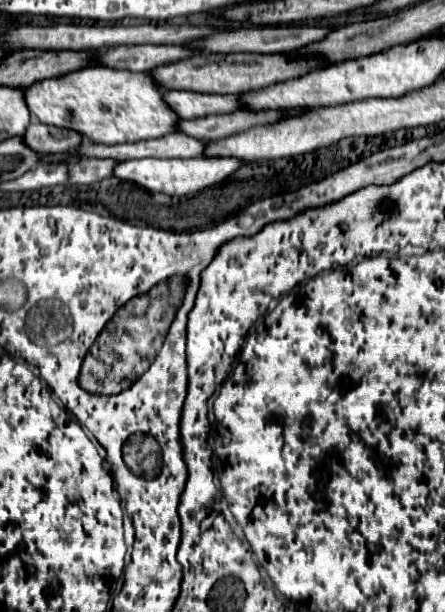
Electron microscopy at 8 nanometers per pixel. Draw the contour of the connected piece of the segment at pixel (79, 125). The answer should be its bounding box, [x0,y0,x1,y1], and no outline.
[23,66,177,144]

